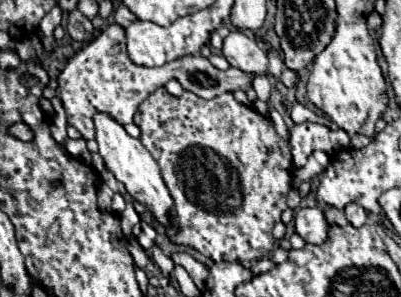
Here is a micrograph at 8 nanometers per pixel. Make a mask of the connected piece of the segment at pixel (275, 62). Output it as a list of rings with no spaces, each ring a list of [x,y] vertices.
[[[271,49],[267,55],[269,55],[269,71],[271,71],[275,77],[279,77],[281,71],[283,71],[283,59],[279,57],[279,53],[277,53],[275,49]]]

